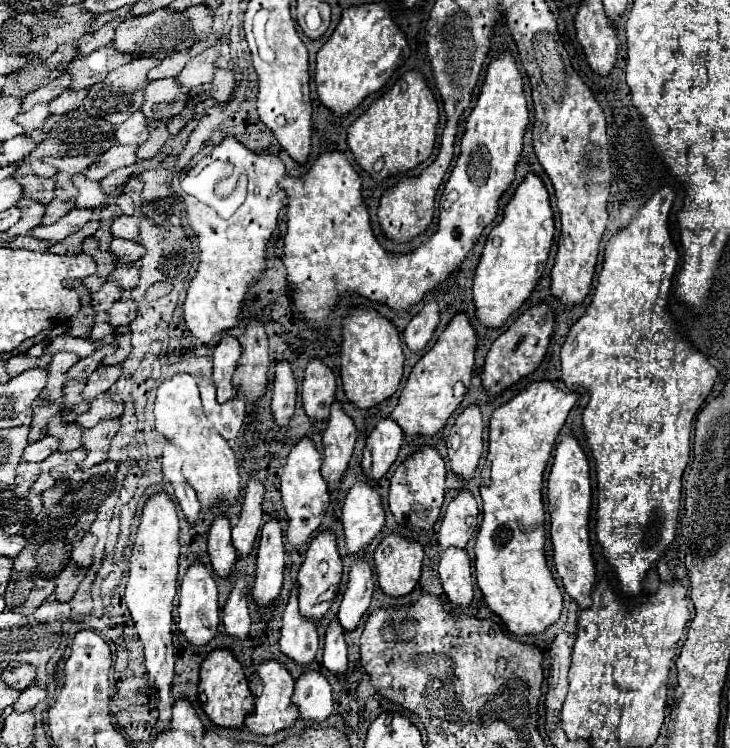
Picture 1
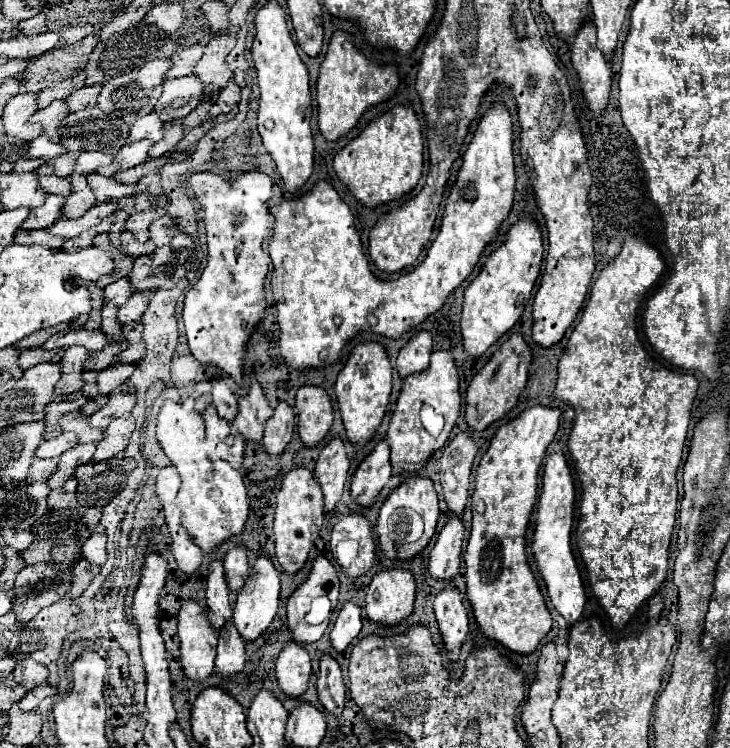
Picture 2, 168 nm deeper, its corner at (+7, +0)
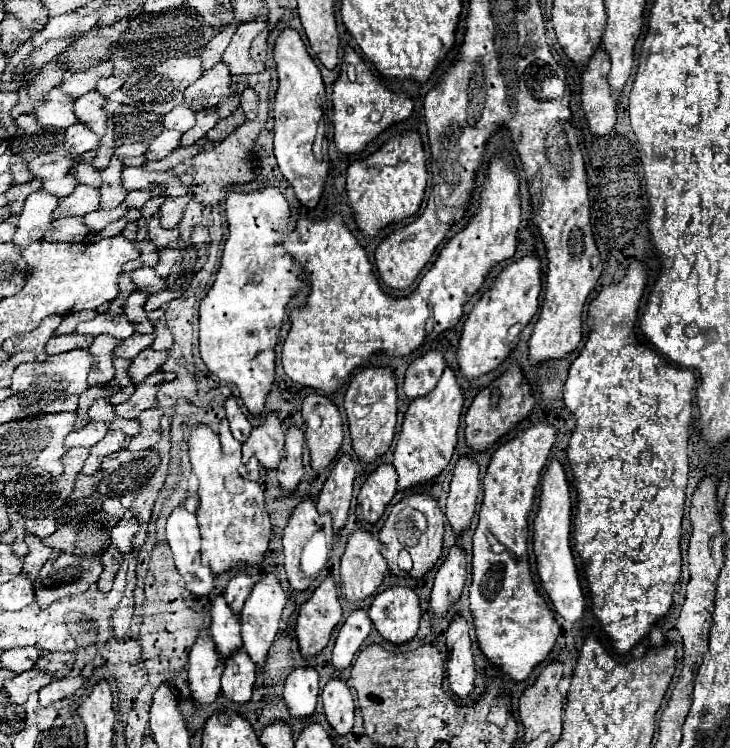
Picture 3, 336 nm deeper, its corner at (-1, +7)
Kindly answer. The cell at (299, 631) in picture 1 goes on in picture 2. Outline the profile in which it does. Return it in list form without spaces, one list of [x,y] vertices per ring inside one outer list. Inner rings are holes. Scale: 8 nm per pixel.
[[[288,640],[276,660],[276,678],[282,692],[288,696],[300,696],[308,688],[310,680],[310,656],[302,644]]]

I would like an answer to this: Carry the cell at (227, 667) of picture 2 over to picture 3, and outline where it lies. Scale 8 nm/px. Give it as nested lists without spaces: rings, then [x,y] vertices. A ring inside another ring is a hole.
[[[236,651],[230,659],[226,659],[224,675],[222,675],[222,693],[238,705],[244,705],[252,697],[256,681],[256,665],[244,651]]]

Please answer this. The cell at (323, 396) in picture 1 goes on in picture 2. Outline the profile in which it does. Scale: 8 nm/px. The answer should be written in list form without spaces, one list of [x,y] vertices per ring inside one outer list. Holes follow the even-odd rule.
[[[304,384],[296,392],[298,434],[306,446],[316,446],[330,430],[334,412],[330,396],[322,386]]]

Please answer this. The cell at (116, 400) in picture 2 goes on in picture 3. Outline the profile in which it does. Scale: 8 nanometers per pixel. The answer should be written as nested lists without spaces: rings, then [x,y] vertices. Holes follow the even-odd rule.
[[[156,371],[152,373],[144,383],[136,385],[134,395],[124,401],[122,405],[116,407],[116,415],[126,417],[126,419],[136,419],[136,415],[140,415],[146,409],[152,409],[156,405],[156,391],[164,381],[172,381],[176,375],[174,373],[166,373],[166,371]]]

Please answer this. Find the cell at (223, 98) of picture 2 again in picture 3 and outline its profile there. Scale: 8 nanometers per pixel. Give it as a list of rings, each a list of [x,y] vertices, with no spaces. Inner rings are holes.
[[[252,87],[244,89],[242,101],[240,101],[240,109],[246,113],[248,119],[256,119],[256,113],[258,113],[258,95],[254,93]]]

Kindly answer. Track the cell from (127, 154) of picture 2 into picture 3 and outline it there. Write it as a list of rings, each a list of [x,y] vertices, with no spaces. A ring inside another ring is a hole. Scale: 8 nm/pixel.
[[[162,131],[158,137],[152,139],[148,153],[144,155],[146,161],[160,161],[166,155],[170,155],[174,149],[180,147],[182,131]]]

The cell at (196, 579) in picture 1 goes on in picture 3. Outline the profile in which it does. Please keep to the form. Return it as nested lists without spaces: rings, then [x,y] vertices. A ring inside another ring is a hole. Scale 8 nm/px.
[[[202,631],[190,651],[190,669],[188,669],[190,695],[196,701],[196,705],[200,705],[200,709],[216,701],[220,693],[222,671],[224,663],[216,653],[214,641],[206,631]]]

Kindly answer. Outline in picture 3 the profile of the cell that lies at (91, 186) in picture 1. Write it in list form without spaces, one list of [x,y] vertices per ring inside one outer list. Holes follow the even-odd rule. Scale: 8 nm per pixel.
[[[126,167],[124,169],[124,187],[132,189],[154,189],[156,185],[166,183],[174,173],[172,171],[146,171],[144,167]]]

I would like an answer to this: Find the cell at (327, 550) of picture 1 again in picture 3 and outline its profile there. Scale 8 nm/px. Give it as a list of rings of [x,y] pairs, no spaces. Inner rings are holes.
[[[326,577],[298,613],[296,639],[302,657],[314,657],[328,645],[340,617],[342,609],[334,579]]]

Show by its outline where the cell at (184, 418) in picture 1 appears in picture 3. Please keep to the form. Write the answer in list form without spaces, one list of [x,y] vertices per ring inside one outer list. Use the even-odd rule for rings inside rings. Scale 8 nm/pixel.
[[[208,425],[190,429],[188,451],[192,471],[200,481],[198,527],[202,535],[202,563],[210,567],[212,575],[226,573],[240,565],[260,567],[272,535],[270,517],[260,485],[244,479],[238,471],[224,465],[218,435]]]

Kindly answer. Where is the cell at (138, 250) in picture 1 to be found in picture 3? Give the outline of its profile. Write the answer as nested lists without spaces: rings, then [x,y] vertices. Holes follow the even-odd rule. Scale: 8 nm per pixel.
[[[152,217],[150,223],[148,223],[148,231],[150,231],[150,241],[154,241],[160,249],[162,247],[168,247],[172,241],[176,241],[180,237],[180,229],[174,227],[174,229],[164,229],[160,225],[160,217]]]

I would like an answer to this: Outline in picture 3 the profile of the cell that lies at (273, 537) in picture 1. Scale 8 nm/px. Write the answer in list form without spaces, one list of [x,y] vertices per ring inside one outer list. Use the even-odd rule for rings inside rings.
[[[262,573],[260,583],[254,587],[250,597],[246,599],[246,605],[244,605],[242,615],[240,615],[242,641],[244,641],[242,649],[256,663],[258,669],[266,663],[268,649],[270,649],[270,645],[272,645],[272,641],[274,641],[274,637],[278,633],[278,623],[280,623],[280,615],[282,615],[284,603],[286,603],[286,597],[284,597],[284,591],[282,591],[276,575],[274,573]]]

